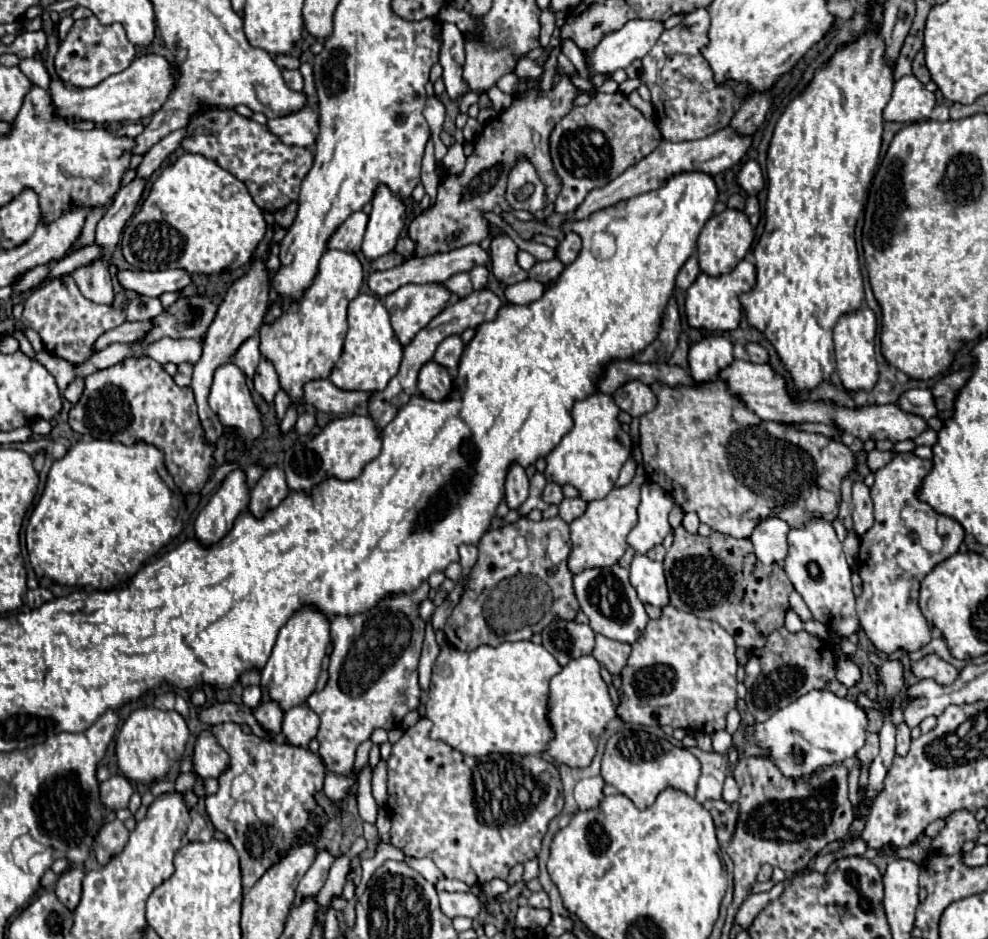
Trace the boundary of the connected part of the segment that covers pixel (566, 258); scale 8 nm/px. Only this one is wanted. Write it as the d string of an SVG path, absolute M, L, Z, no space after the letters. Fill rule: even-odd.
M566 232L564 240L556 246L556 258L558 258L562 264L570 264L570 262L576 260L580 248L582 248L580 236L574 234L574 232Z

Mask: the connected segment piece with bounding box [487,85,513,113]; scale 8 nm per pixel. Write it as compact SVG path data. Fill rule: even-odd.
M493 85L487 94L493 103L494 109L500 113L512 104L513 96L502 92L496 85Z

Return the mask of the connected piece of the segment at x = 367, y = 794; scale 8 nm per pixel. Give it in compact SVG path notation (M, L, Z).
M366 766L358 780L360 780L360 786L358 786L358 810L360 810L360 818L364 822L376 822L376 812L378 812L378 806L372 798L372 792L370 792L370 778L372 778L372 770Z

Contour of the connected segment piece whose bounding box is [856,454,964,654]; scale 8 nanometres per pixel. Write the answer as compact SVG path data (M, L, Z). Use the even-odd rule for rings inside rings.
M896 454L896 458L884 468L874 472L874 486L870 488L870 496L874 502L874 526L860 536L860 578L864 592L858 596L856 612L860 616L860 626L870 638L870 642L886 654L892 652L916 652L926 646L932 638L932 628L928 620L922 616L918 608L918 586L920 580L942 560L956 554L962 540L964 528L948 516L938 516L938 524L942 524L942 540L944 548L940 552L928 552L922 548L918 538L904 526L900 512L910 500L918 510L926 510L934 514L934 510L920 502L916 492L922 486L922 480L932 470L932 460L922 460L916 454ZM946 546L950 548L946 552Z

